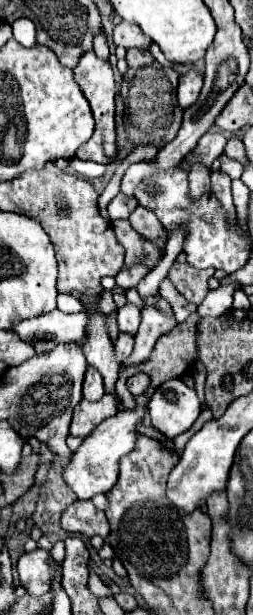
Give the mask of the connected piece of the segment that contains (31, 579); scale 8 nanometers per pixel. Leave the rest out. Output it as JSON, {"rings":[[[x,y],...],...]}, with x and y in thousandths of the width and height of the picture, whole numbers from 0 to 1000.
{"rings":[[[138,891],[130,898],[99,898],[67,914],[83,950],[130,969],[162,969],[202,956],[225,927],[233,914],[217,914],[202,907],[202,898],[178,891]]]}

